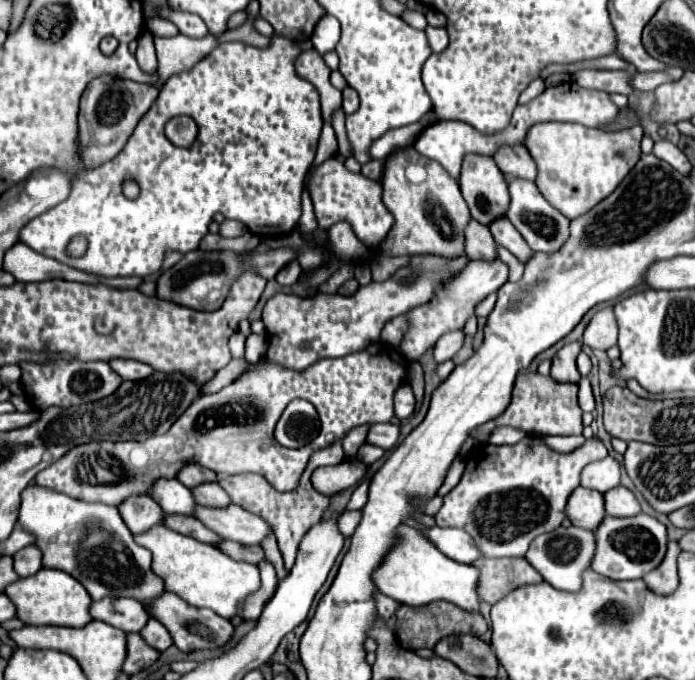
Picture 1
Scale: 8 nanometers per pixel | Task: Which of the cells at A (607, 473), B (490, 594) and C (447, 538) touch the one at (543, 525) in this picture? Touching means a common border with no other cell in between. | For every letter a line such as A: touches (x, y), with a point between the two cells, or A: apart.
A: touches (587, 464)
B: touches (502, 557)
C: touches (465, 532)

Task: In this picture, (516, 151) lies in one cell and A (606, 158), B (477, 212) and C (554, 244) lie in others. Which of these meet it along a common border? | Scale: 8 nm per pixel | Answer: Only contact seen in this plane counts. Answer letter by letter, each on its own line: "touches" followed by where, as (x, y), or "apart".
A: touches (534, 161)
B: touches (499, 168)
C: touches (522, 178)

